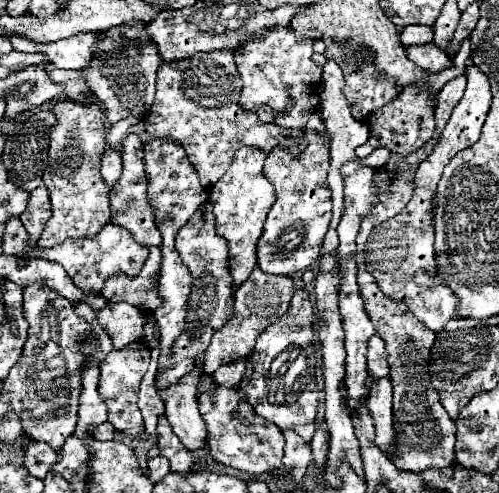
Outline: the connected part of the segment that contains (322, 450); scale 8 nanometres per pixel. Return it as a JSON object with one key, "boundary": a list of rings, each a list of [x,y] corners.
{"boundary":[[[316,430],[310,446],[312,446],[312,454],[314,454],[314,460],[316,460],[316,466],[324,466],[326,454],[328,454],[328,434],[324,430]]]}

